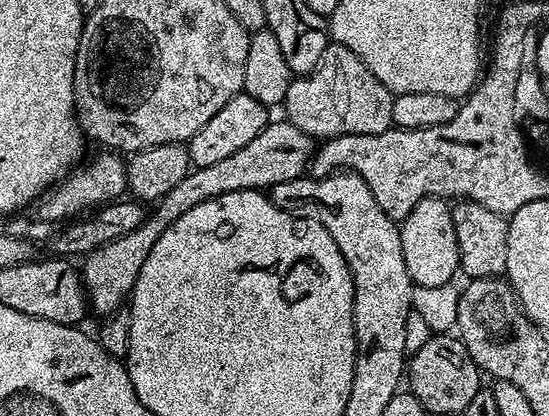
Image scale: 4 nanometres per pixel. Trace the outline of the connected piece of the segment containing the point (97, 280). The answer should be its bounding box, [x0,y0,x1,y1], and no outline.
[79,119,315,315]

